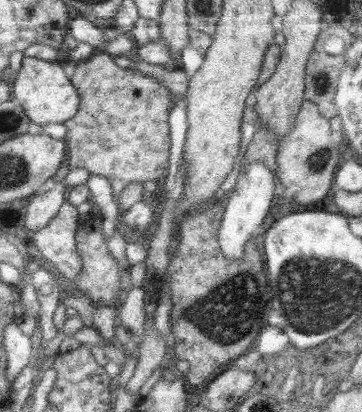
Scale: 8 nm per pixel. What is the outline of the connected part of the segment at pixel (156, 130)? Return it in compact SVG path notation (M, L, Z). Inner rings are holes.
M98 51L77 64L71 83L81 103L78 112L63 124L68 129L64 140L68 150L68 166L85 169L90 175L98 174L108 178L115 198L130 183L157 181L169 167L169 114L180 96L171 93L154 77L143 75L135 67L120 68L115 64L113 56Z

